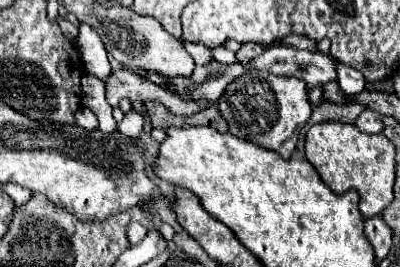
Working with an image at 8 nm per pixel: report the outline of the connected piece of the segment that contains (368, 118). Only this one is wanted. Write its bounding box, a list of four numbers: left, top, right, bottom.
[355,109,383,133]

